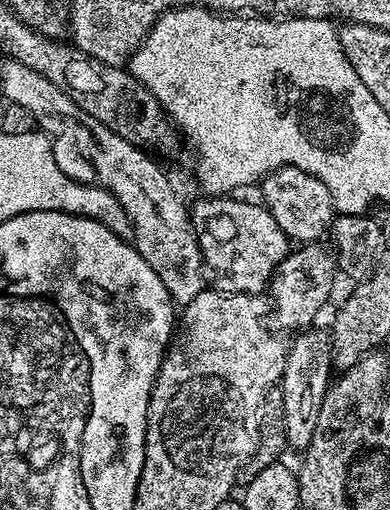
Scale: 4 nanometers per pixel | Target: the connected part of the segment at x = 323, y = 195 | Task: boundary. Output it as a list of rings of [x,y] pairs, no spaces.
[[[278,167],[264,176],[258,190],[263,206],[268,208],[278,229],[282,229],[282,233],[288,236],[289,240],[300,245],[314,243],[321,238],[320,234],[323,231],[325,234],[331,228],[334,208],[330,189],[326,189],[326,185],[318,176],[306,173],[297,167]]]

